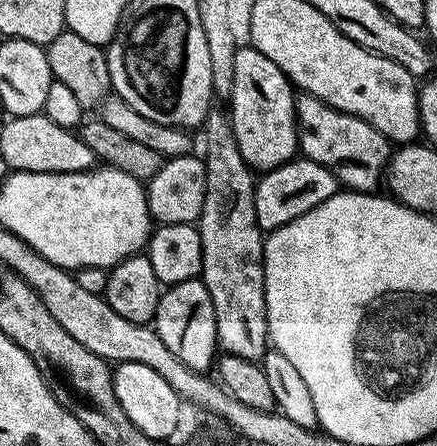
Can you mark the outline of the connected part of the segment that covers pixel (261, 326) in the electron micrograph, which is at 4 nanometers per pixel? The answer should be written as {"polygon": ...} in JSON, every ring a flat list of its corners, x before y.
{"polygon":[[209,110,204,118,204,200,198,220,202,241,202,269,210,301,214,301,216,342,227,354,259,361,269,348,264,280,265,236,258,225,254,172,242,157,227,110]]}

